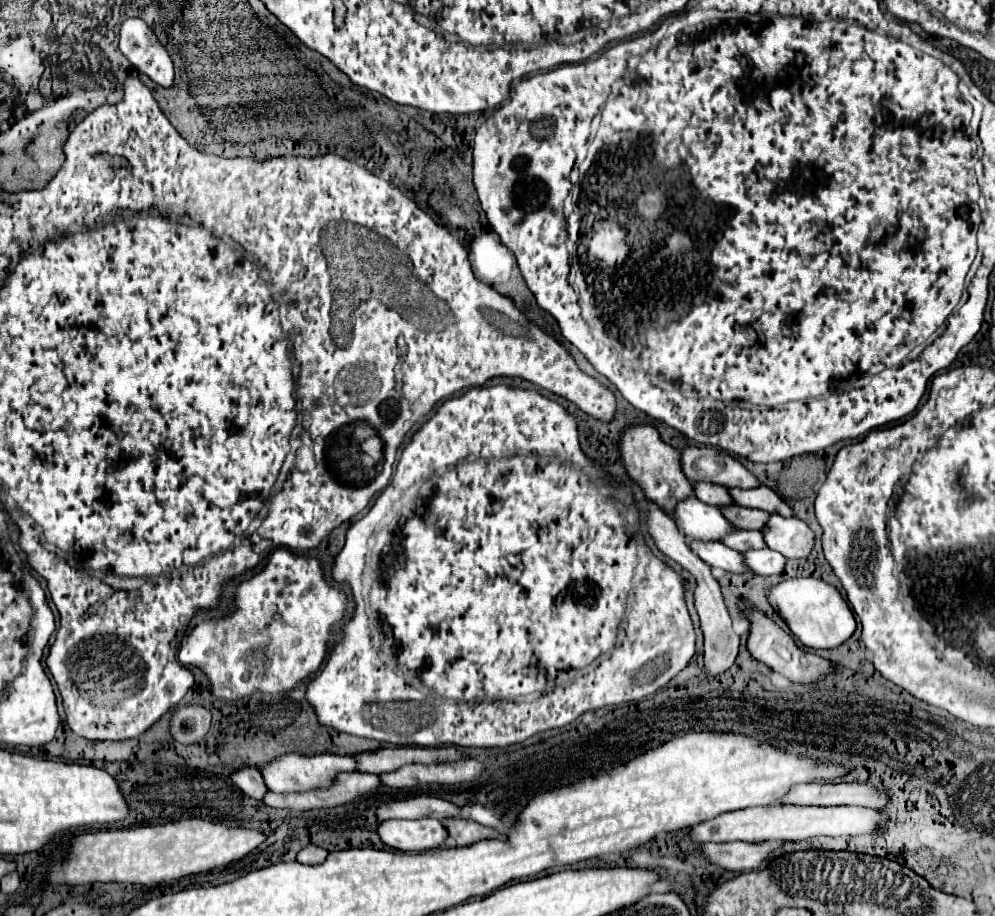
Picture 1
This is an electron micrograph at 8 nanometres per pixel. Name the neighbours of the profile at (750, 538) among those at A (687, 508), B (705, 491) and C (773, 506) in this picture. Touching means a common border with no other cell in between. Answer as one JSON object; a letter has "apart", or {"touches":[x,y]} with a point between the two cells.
{"A":{"touches":[726,534]},"B":"apart","C":"apart"}

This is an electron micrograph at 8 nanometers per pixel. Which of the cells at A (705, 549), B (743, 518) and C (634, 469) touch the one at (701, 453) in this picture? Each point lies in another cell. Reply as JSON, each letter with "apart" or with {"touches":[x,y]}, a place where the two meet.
{"A":"apart","B":"apart","C":{"touches":[681,468]}}

